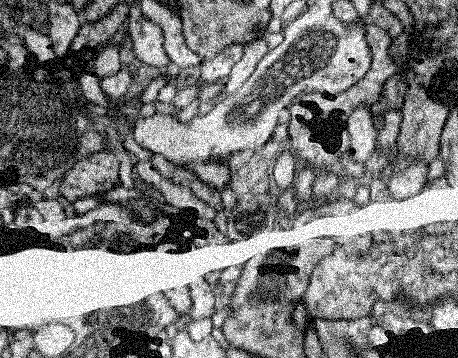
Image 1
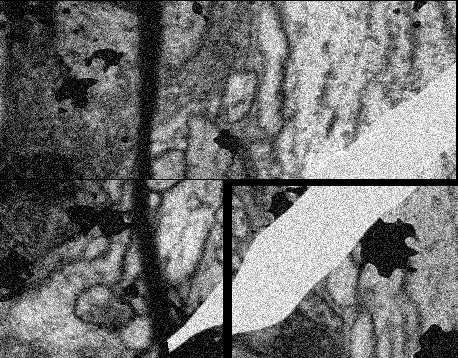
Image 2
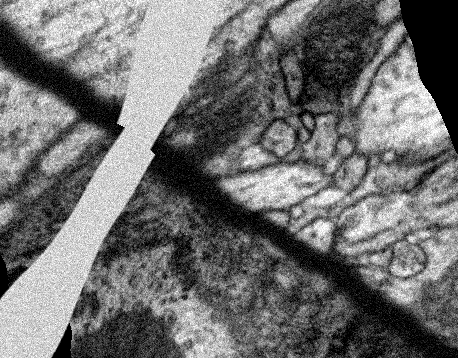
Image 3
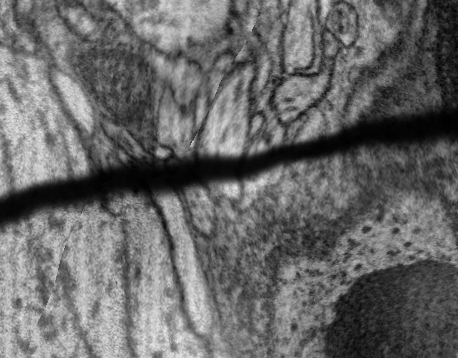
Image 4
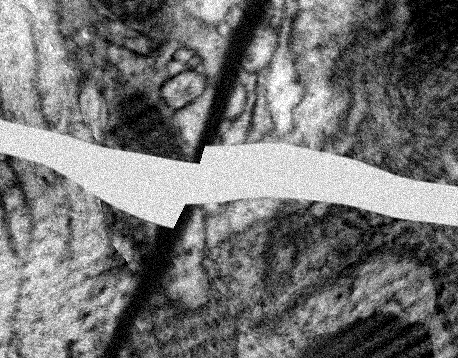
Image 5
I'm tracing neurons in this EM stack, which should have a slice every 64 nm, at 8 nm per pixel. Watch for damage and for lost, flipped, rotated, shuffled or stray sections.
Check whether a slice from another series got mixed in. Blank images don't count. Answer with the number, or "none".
1

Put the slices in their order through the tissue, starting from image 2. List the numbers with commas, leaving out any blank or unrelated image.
2, 4, 3, 5

